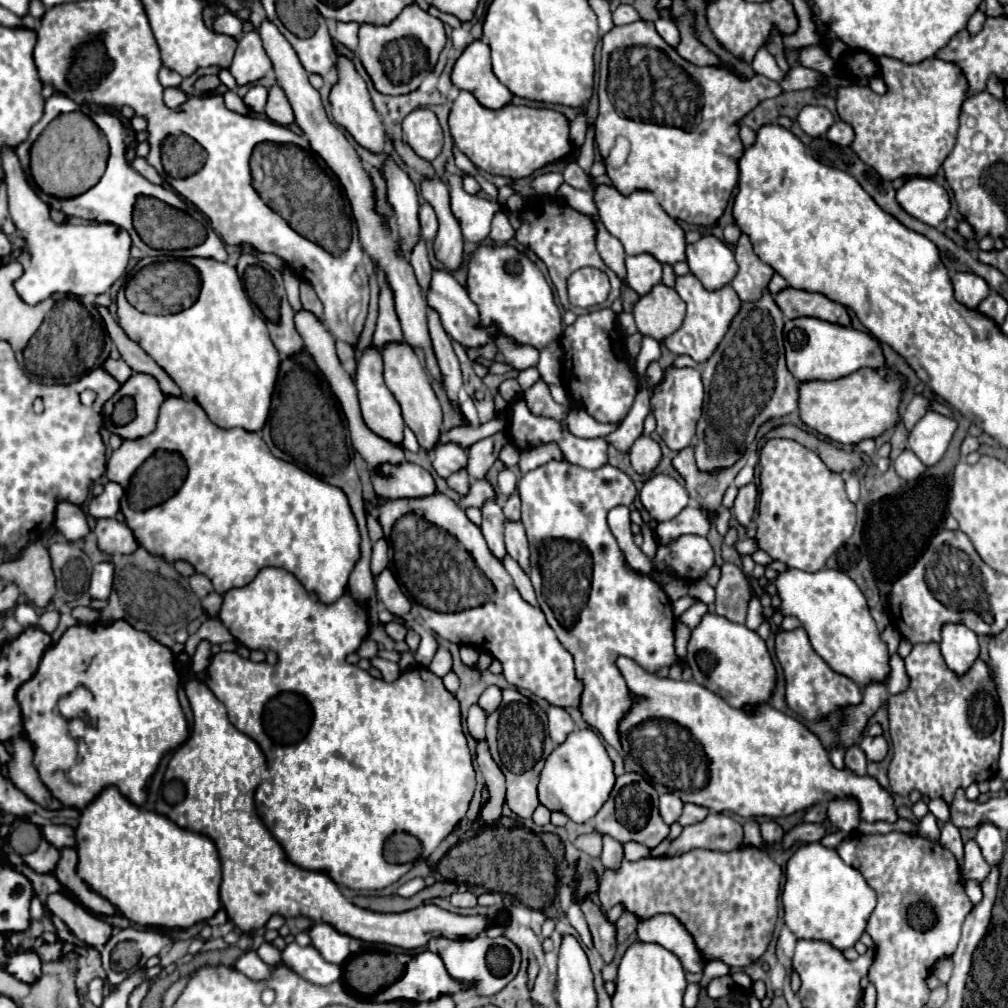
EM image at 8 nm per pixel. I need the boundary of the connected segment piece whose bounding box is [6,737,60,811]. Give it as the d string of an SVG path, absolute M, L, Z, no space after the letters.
M18 737L10 741L10 747L12 747L12 761L6 767L12 783L24 795L32 797L32 801L36 801L40 807L50 811L60 809L60 801L52 797L52 793L46 789L46 785L40 781L36 773L34 759L32 759L32 745L24 737Z

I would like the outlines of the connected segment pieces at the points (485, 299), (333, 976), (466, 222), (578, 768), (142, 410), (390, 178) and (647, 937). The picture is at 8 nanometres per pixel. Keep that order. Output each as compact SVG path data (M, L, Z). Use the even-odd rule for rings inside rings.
M480 245L468 261L468 279L466 291L480 311L480 325L498 327L498 335L512 339L518 345L530 345L542 351L552 341L560 339L562 317L554 303L552 289L544 279L538 265L528 259L522 251L510 245L486 247ZM516 261L518 275L506 271L506 263Z
M298 943L286 945L282 951L282 963L288 965L294 973L300 973L306 981L314 985L330 985L342 977L342 967L326 963L314 947L300 947Z
M446 173L446 181L450 185L450 205L452 213L462 227L462 235L468 241L480 243L490 233L490 221L500 205L478 195L470 195L462 187L462 177Z
M578 729L570 733L568 739L558 745L546 759L546 765L540 773L538 799L548 811L560 811L574 823L586 823L606 803L614 781L614 765L600 737L592 729Z
M134 373L120 389L118 393L112 395L112 399L108 399L103 406L103 415L105 417L104 427L110 433L122 437L122 439L140 439L146 437L148 433L152 433L156 429L156 417L158 417L158 409L164 403L166 395L162 393L158 381L152 375L144 375L144 373ZM130 395L136 401L136 417L132 423L124 426L113 426L110 421L110 415L114 409L114 403L124 397Z
M388 155L384 163L384 179L388 185L388 203L396 213L396 231L398 231L402 255L408 257L412 247L420 239L418 193L406 171L396 165L392 155Z
M656 915L646 921L640 921L638 929L638 941L642 943L658 943L664 949L672 951L680 963L684 965L684 971L690 973L702 973L704 961L700 959L700 953L690 937L690 933L676 921L672 915Z

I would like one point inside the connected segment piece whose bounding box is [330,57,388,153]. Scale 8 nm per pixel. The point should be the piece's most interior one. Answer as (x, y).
(351, 107)

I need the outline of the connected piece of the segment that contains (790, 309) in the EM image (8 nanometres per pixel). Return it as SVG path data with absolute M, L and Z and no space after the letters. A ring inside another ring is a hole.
M788 287L782 293L778 293L774 301L786 319L816 317L834 325L850 327L850 315L846 307L836 301L830 301L828 297L820 293L808 293L808 291L798 291Z

